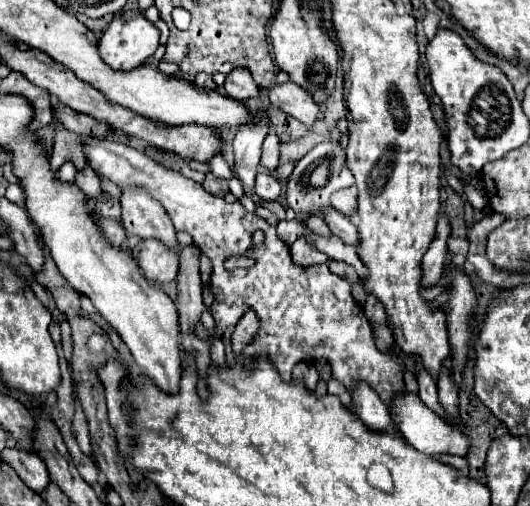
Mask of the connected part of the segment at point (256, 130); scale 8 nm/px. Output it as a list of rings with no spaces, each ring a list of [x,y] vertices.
[[[246,125],[246,129],[238,129],[234,137],[234,173],[244,187],[254,187],[254,177],[260,169],[262,141],[268,131],[270,125]]]

